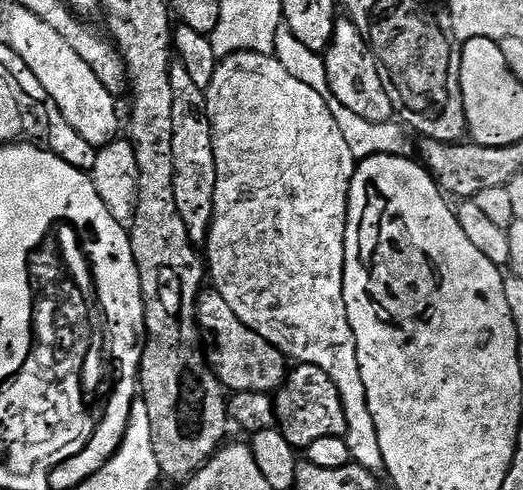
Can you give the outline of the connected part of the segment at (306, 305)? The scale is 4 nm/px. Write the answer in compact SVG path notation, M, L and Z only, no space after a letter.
M244 51L241 55L231 55L220 62L213 73L213 81L206 87L207 106L205 108L211 122L211 140L213 141L213 161L217 165L217 185L213 195L213 217L211 227L207 231L205 244L205 267L209 272L210 286L225 302L229 309L253 329L265 341L269 341L277 350L287 356L288 360L302 365L308 363L317 369L325 369L337 385L337 393L345 409L345 423L347 425L346 440L349 453L354 462L360 463L365 469L376 473L383 471L381 457L381 441L377 441L377 425L373 425L373 413L369 413L369 401L365 393L365 381L361 381L361 369L357 365L357 341L353 337L353 329L349 325L349 313L345 309L345 293L343 292L343 278L345 277L345 229L347 228L347 210L349 209L349 193L351 182L355 176L357 161L353 153L349 153L349 141L345 141L345 133L341 133L341 125L333 117L327 104L327 96L317 93L317 89L309 89L281 65L281 61L274 55L258 55Z

